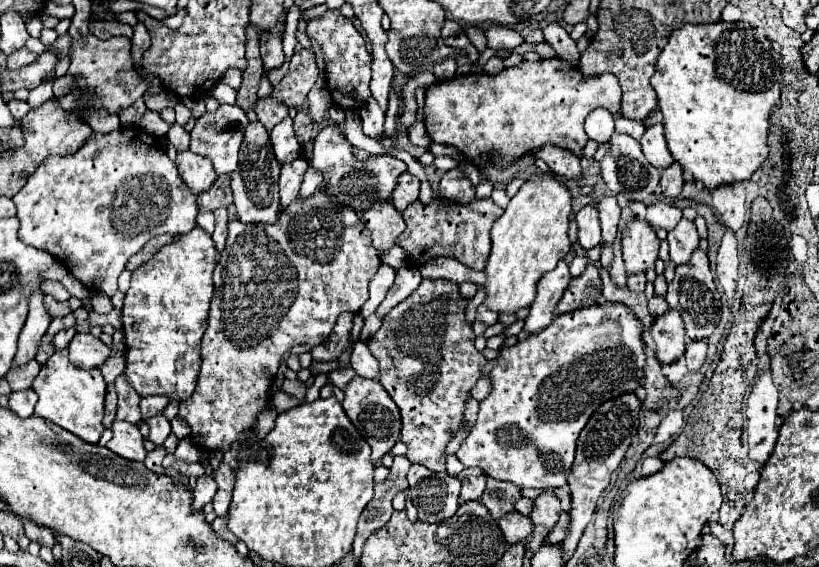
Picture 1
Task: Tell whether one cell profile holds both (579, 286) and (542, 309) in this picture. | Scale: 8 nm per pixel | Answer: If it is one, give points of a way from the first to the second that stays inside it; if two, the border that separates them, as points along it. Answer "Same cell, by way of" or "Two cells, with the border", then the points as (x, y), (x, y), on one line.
Two cells, with the border (555, 316), (556, 305), (558, 304), (558, 301), (562, 300), (563, 294), (569, 286), (571, 277)

